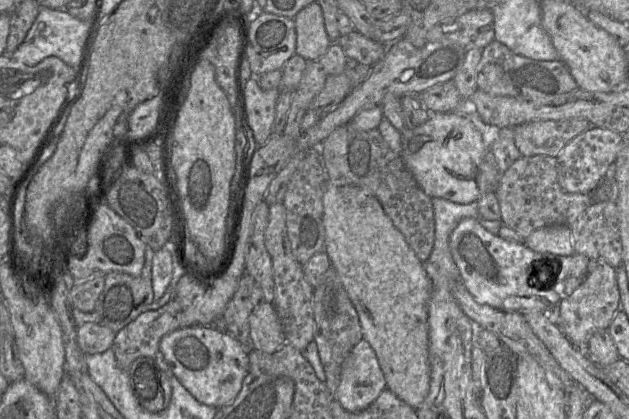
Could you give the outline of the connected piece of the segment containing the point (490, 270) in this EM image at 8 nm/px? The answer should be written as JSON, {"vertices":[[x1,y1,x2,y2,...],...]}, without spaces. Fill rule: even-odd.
{"vertices":[[464,218,453,230,449,238,449,247,453,260,458,267,460,278,474,299,491,307,518,312,552,312,561,298,567,298,584,282,591,260,581,254,555,256,550,253,538,253,529,249,525,243,505,240,488,232,481,224,481,218],[536,261,546,266,561,268,561,273,551,273,554,281,549,289,547,282,537,286,535,279],[531,275,531,280,530,280]]}

